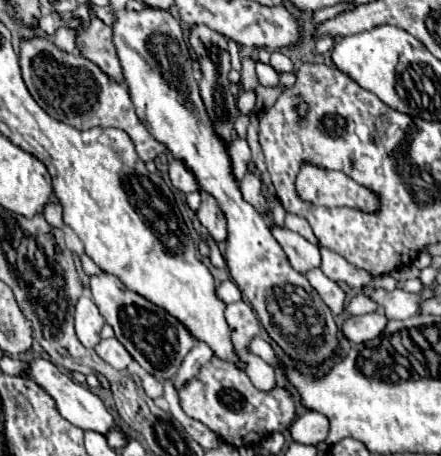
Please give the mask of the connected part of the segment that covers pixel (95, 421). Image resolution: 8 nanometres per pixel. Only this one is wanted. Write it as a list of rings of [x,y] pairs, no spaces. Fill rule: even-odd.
[[[35,358],[33,362],[29,362],[27,378],[31,378],[41,388],[45,388],[53,396],[53,400],[57,402],[61,416],[67,418],[71,424],[79,426],[81,430],[93,430],[93,432],[99,432],[103,436],[107,436],[111,430],[115,430],[117,422],[111,416],[111,412],[105,408],[105,404],[99,400],[99,396],[95,396],[87,386],[83,386],[83,384],[71,380],[69,376],[65,376],[53,362],[43,360],[43,358]]]

